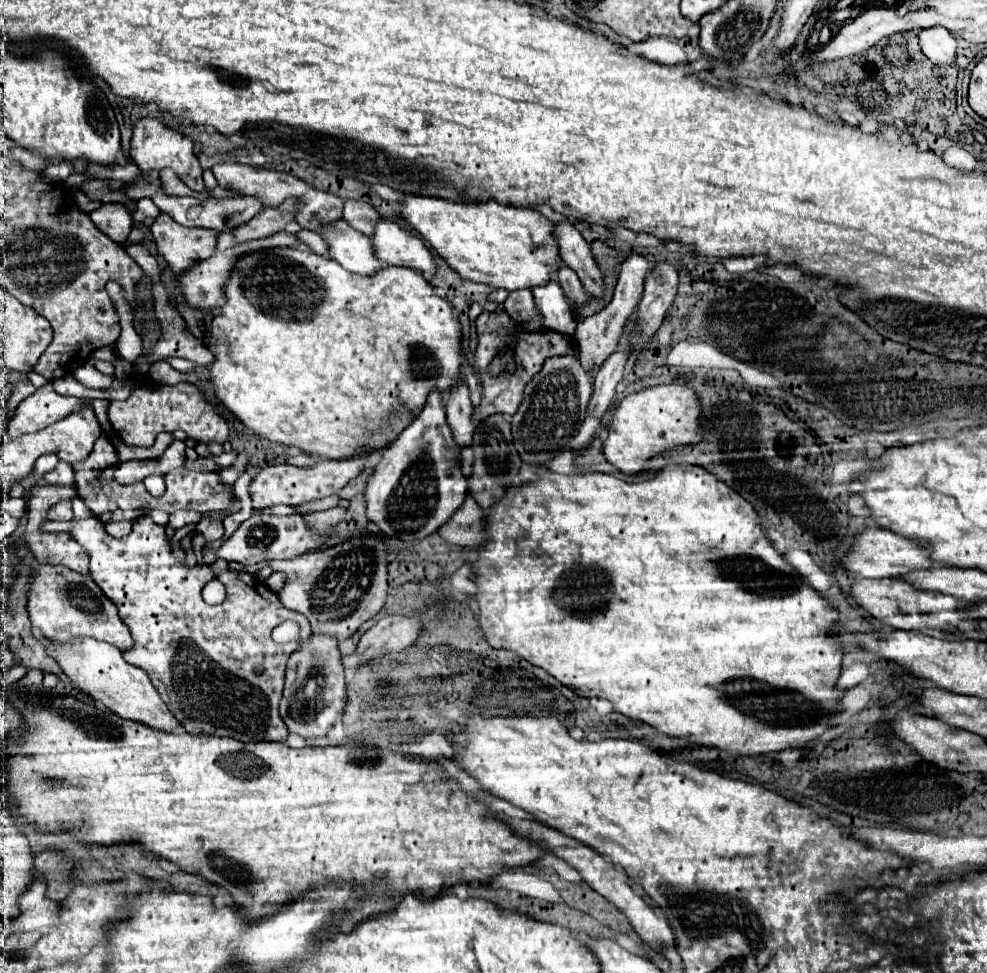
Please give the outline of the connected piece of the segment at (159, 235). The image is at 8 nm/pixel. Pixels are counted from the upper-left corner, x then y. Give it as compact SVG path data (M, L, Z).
M159 213L151 225L151 235L157 243L157 251L171 265L173 273L179 273L179 269L187 269L187 265L195 265L195 261L213 255L217 231L183 227L175 223L171 215Z

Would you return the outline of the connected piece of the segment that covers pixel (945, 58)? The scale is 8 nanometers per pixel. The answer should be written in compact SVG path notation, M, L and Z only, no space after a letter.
M929 27L919 33L921 51L941 67L949 67L957 59L957 41L945 27Z

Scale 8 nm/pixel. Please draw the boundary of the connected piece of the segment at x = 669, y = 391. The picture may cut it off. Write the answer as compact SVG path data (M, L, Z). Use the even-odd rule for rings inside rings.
M655 385L623 397L611 407L611 421L607 423L607 439L603 441L605 459L627 475L647 471L643 461L659 455L675 445L695 443L701 439L699 431L699 401L693 389L681 385Z

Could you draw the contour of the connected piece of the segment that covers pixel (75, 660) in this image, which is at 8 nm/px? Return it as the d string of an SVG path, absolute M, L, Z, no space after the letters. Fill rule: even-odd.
M95 639L79 641L79 645L53 645L49 641L43 643L47 645L47 653L57 659L61 669L71 677L73 685L83 693L91 695L93 699L99 699L109 711L117 713L123 719L139 721L161 731L173 731L179 727L179 721L163 703L159 691L155 689L147 673L135 665L129 665L123 659L123 653L113 645Z

